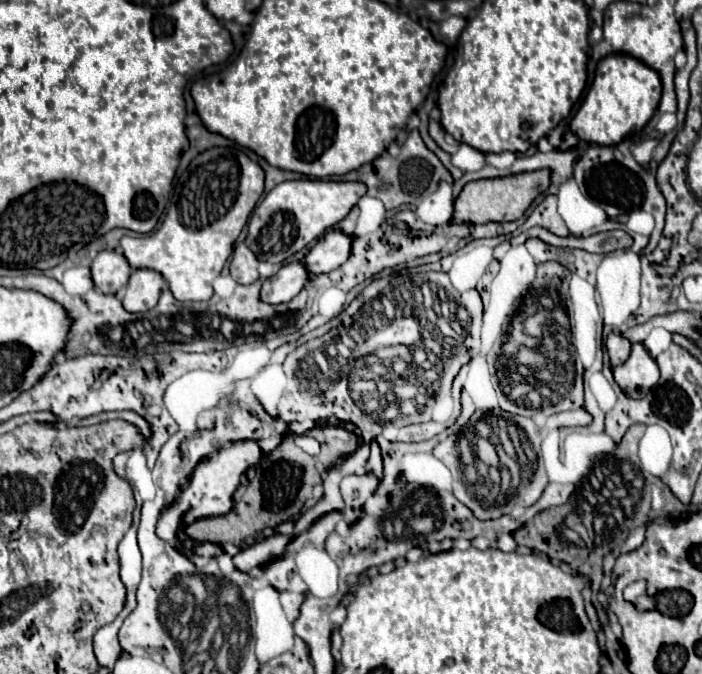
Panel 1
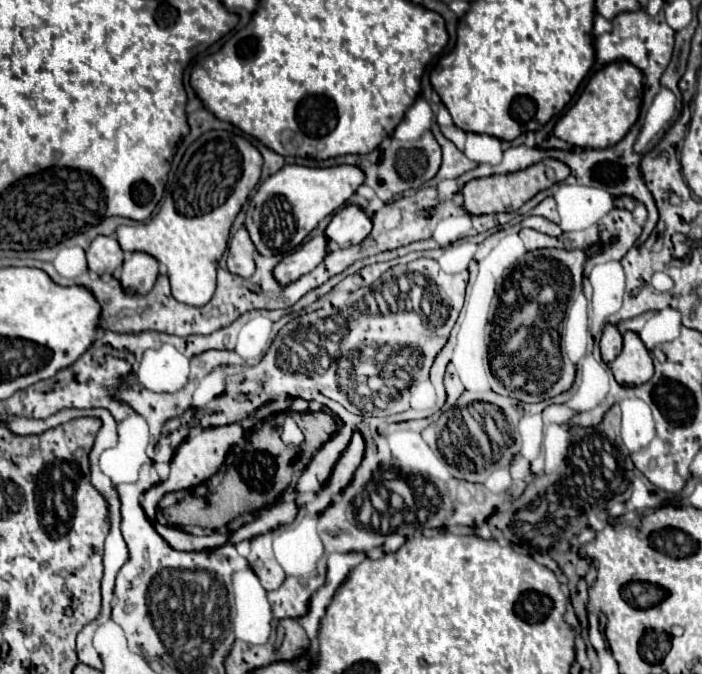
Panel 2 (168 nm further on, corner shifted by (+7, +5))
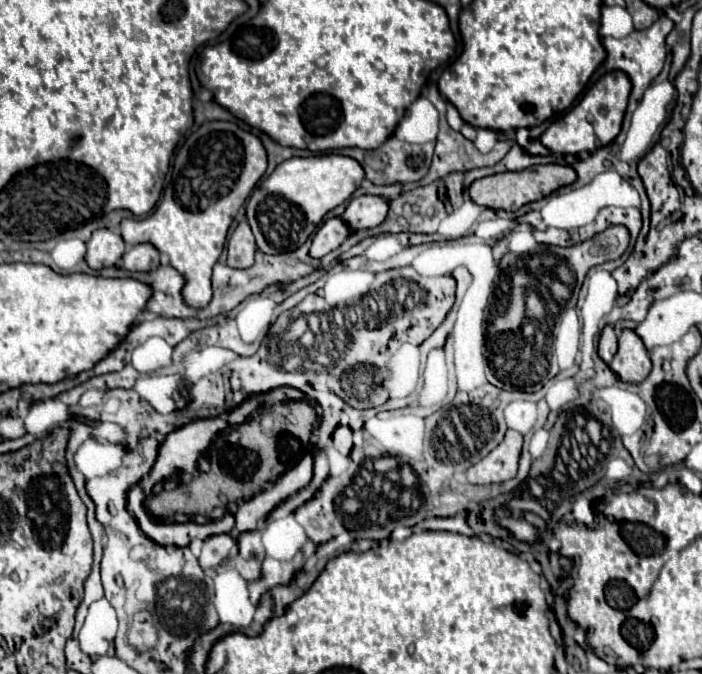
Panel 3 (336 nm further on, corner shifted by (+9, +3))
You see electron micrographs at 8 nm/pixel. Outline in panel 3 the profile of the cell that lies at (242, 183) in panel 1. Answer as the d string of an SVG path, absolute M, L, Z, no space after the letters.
M221 120L205 122L195 132L191 132L191 136L179 148L173 160L169 182L163 190L157 208L145 218L123 220L119 232L127 244L151 242L159 252L167 254L171 266L175 266L187 278L187 286L183 286L185 302L189 306L207 306L207 302L211 300L211 268L223 252L225 238L237 210L245 204L245 200L249 198L251 190L265 174L265 170L267 170L267 152L255 134L239 128L235 122L221 122Z

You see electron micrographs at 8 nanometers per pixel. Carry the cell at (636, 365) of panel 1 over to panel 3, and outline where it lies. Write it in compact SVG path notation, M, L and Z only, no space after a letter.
M623 330L619 336L619 350L609 362L609 368L623 382L643 382L651 370L649 352L643 346L643 340L633 330Z

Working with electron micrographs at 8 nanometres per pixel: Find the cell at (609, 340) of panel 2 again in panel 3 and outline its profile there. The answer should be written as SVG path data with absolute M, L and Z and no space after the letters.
M605 326L599 338L599 356L603 362L611 362L617 352L617 332L613 326Z

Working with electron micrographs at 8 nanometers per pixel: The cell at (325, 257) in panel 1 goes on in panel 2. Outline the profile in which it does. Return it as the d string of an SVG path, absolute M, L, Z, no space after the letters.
M343 206L325 228L329 248L351 248L361 244L371 232L371 218L359 206Z

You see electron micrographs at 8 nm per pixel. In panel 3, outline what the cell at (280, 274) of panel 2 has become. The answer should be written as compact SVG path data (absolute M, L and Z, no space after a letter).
M329 218L327 222L323 222L323 226L317 230L317 234L313 236L313 244L311 244L311 256L313 258L321 258L325 254L329 254L331 250L339 248L341 242L351 234L351 228L347 226L347 222L343 218Z

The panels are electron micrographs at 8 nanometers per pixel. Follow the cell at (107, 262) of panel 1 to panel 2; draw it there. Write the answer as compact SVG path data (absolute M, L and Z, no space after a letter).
M97 236L87 250L87 264L97 276L111 276L123 264L123 250L119 242L111 236Z

